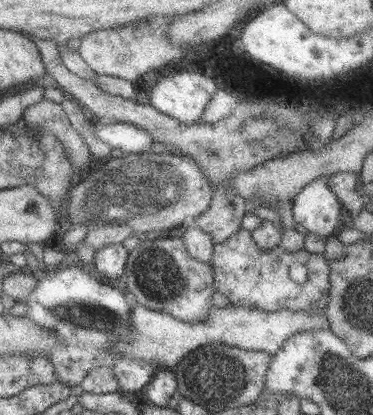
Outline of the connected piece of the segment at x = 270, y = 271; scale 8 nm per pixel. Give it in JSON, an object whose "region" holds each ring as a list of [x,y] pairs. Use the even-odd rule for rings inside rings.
{"region":[[[240,227],[222,243],[214,244],[210,260],[213,272],[213,290],[223,294],[232,304],[274,312],[280,309],[293,311],[324,310],[329,295],[328,260],[323,254],[306,250],[286,252],[280,246],[272,250],[262,250],[252,241],[251,231]],[[290,266],[304,266],[308,277],[297,284],[290,277]]]}

